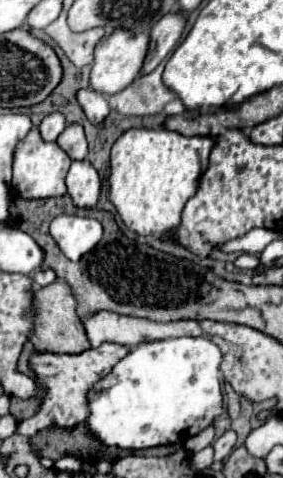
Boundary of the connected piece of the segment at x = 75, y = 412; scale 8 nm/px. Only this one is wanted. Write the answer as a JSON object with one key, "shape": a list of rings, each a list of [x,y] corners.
{"shape":[[[102,344],[102,348],[90,348],[90,352],[82,352],[82,356],[50,356],[50,354],[34,354],[30,360],[30,366],[40,382],[48,388],[46,398],[42,402],[42,408],[32,416],[30,420],[20,422],[18,434],[34,436],[36,432],[48,428],[48,426],[60,426],[60,428],[74,428],[82,424],[90,416],[88,408],[88,392],[94,388],[98,380],[102,380],[106,374],[112,372],[112,368],[128,356],[128,348],[120,344]]]}

